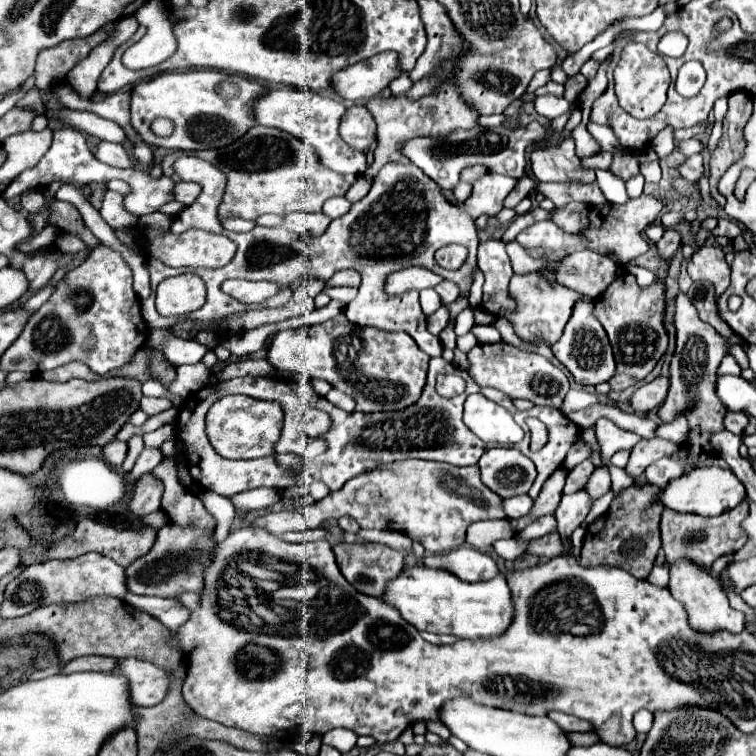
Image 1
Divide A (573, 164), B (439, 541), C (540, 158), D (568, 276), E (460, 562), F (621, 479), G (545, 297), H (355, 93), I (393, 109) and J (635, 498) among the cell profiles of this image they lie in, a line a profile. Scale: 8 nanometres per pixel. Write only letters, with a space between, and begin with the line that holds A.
A C
B
D
E
F
G
H
I
J

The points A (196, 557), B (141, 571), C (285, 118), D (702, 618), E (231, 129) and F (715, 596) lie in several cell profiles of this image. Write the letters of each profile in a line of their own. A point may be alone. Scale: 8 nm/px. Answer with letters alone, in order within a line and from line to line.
A B
C
D F
E

